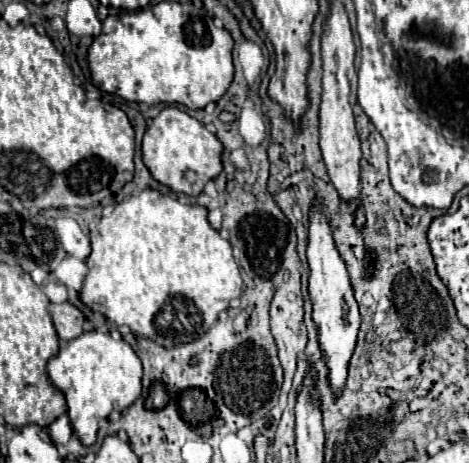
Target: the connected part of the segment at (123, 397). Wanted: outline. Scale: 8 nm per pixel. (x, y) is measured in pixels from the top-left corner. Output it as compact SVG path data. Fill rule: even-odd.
M85 331L79 337L63 343L59 353L47 361L47 373L53 385L67 399L67 415L83 445L93 445L97 439L99 419L105 419L113 409L129 407L141 395L143 367L129 343L115 341L109 333Z

